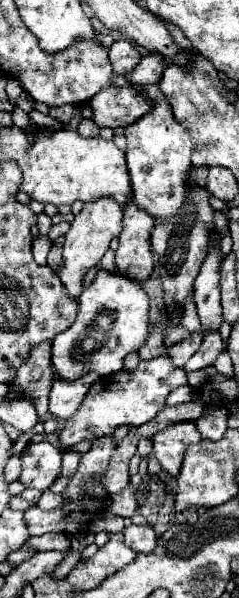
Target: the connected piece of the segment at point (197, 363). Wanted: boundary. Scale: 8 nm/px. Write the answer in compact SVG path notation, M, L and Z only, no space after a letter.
M205 332L205 340L203 340L199 352L195 352L189 358L189 362L185 364L185 370L195 372L195 370L203 370L207 366L213 366L217 356L221 354L221 350L223 350L223 342L221 342L219 332Z

